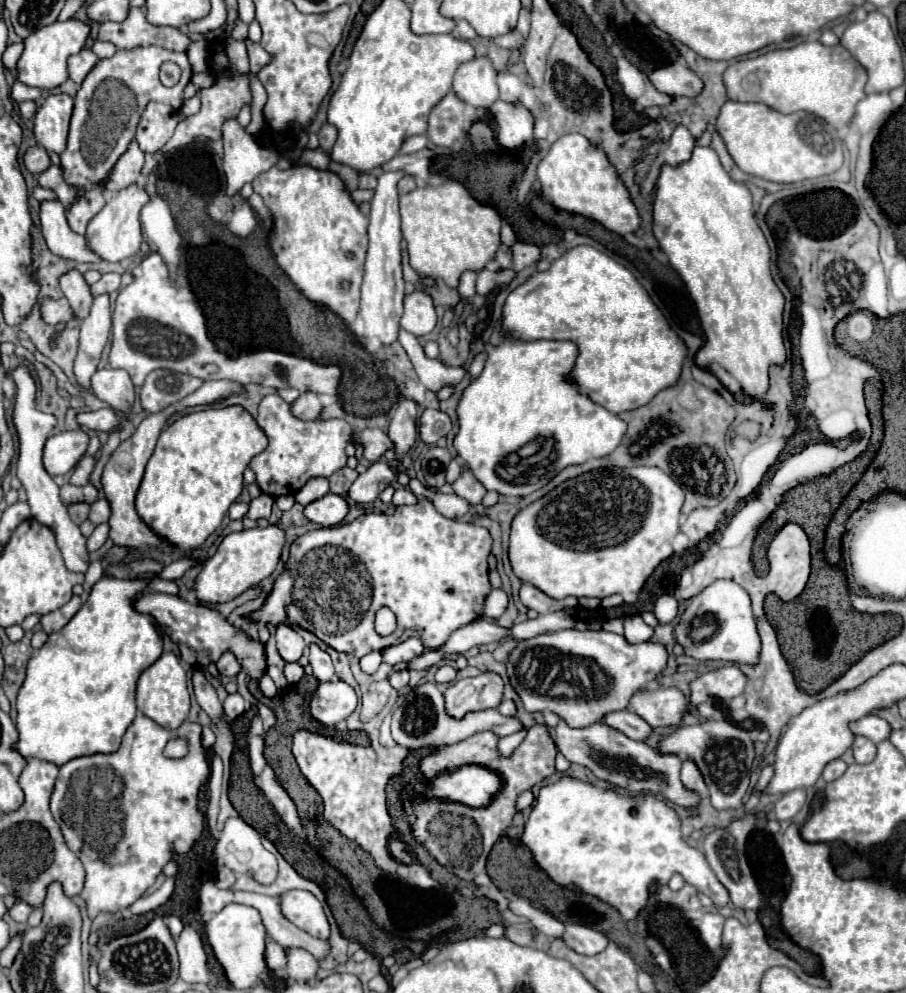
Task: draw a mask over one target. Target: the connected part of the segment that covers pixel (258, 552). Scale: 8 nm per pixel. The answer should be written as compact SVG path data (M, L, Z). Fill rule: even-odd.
M270 524L266 528L252 528L242 532L232 532L224 536L214 556L210 556L202 568L202 572L196 578L196 596L202 602L218 604L228 602L248 588L260 584L264 578L268 578L278 562L282 548L286 544L286 532L278 524Z

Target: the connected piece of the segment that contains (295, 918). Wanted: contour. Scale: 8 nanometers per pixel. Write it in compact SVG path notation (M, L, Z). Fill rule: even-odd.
M290 890L280 896L280 908L284 918L288 918L294 926L308 932L310 936L328 940L330 938L330 922L324 914L322 902L308 890Z

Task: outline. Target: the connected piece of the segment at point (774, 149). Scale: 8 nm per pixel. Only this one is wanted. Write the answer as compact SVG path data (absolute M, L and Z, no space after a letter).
M728 100L720 110L716 126L718 132L722 132L722 140L740 170L770 182L800 182L822 176L826 168L826 158L800 138L796 130L800 118L800 112L780 114L764 104Z

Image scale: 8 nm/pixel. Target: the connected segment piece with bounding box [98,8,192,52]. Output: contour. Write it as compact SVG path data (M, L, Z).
M132 8L124 22L104 22L98 40L112 42L118 50L132 50L140 46L162 46L174 52L186 52L190 38L172 26L152 26L144 18L144 10Z

